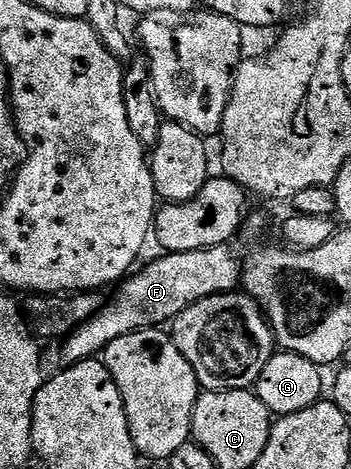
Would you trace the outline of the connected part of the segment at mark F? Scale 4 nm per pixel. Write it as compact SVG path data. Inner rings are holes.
M223 245L208 249L196 249L192 253L162 253L159 254L159 259L152 260L147 267L139 266L133 274L121 280L113 288L114 296L107 303L105 300L89 319L84 320L79 327L75 327L69 335L65 336L63 343L66 344L62 347L62 355L66 358L65 362L67 364L79 363L81 359L101 356L106 347L112 345L112 341L116 341L116 337L124 337L133 331L161 328L173 321L181 311L188 309L188 305L192 305L204 297L233 292L239 286L243 264L229 251L230 249L229 246Z

